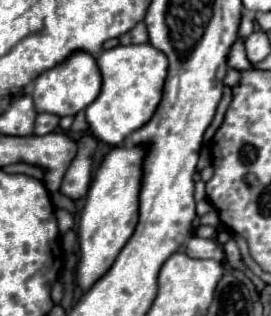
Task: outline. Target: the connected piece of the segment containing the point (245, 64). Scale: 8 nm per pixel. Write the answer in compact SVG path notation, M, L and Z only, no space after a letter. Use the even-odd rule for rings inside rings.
M241 40L235 42L231 54L229 54L229 66L237 68L237 70L253 70L253 66L249 64L247 56L245 56L245 46Z

